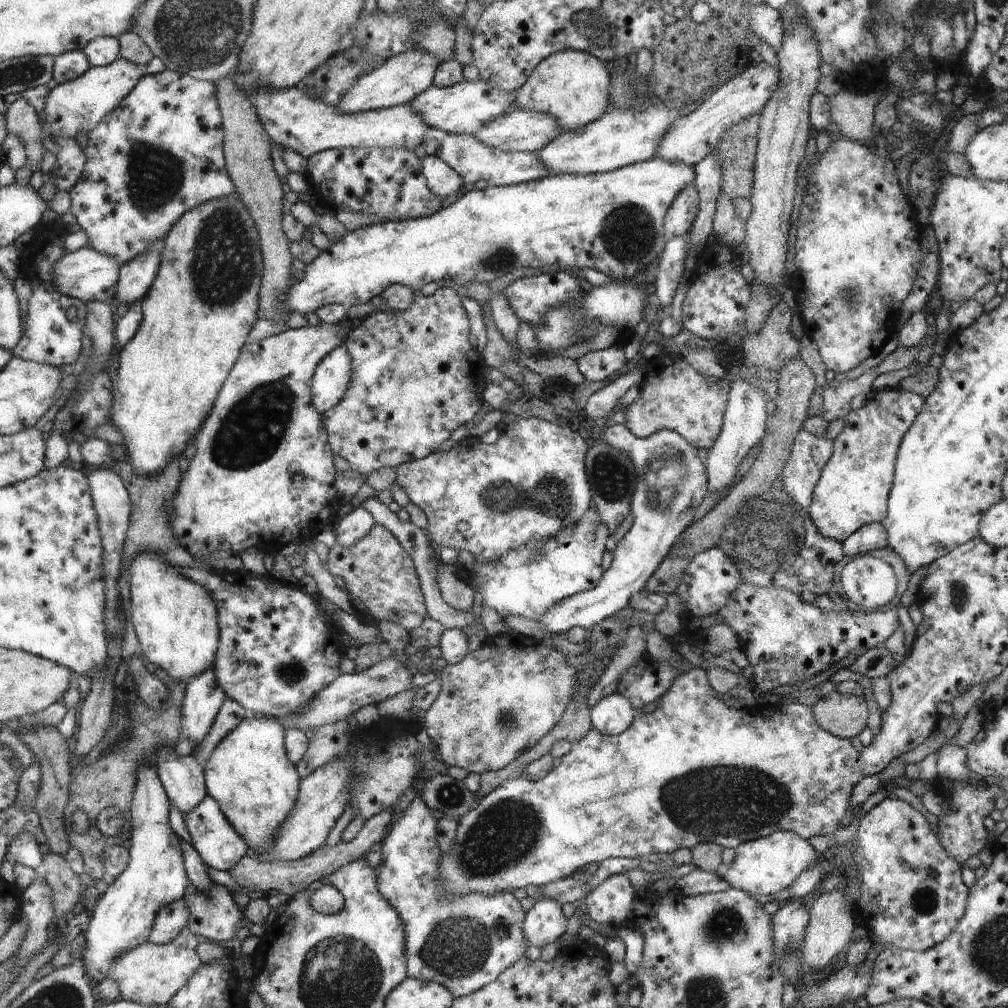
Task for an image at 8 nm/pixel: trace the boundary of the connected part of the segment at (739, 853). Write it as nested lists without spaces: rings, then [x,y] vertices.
[[[779,830],[764,838],[757,838],[735,848],[736,856],[732,863],[723,866],[723,879],[731,887],[754,894],[775,894],[793,886],[805,871],[813,866],[817,852],[807,838],[792,831]]]

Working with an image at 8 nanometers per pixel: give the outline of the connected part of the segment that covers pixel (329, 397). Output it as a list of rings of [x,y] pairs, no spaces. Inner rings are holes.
[[[344,344],[334,356],[325,357],[326,360],[321,360],[322,368],[318,368],[318,376],[314,376],[314,404],[318,404],[321,414],[345,398],[353,376],[353,358]]]

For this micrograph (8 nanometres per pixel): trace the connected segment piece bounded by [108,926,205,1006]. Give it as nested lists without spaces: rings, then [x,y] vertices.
[[[186,926],[173,943],[159,945],[151,940],[136,948],[134,952],[128,952],[126,956],[122,956],[122,960],[114,964],[114,970],[110,972],[108,978],[114,978],[120,982],[123,998],[126,1000],[140,1002],[146,1006],[170,1005],[178,992],[190,980],[194,980],[194,976],[198,976],[198,972],[202,970],[205,962],[198,952],[199,948],[198,934],[190,926]]]

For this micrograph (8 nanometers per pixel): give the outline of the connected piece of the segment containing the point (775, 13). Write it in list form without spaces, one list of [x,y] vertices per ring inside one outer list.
[[[768,4],[747,7],[750,24],[754,24],[756,39],[766,42],[774,52],[778,52],[785,43],[784,25],[780,11]]]

